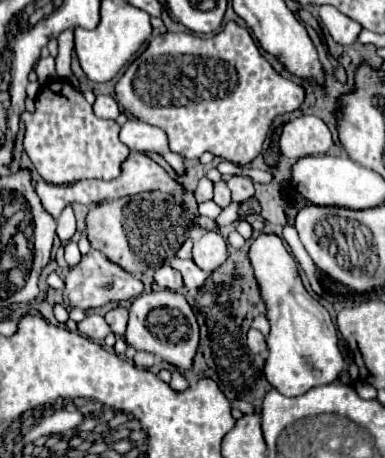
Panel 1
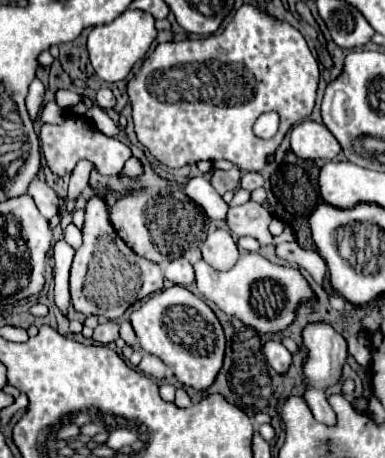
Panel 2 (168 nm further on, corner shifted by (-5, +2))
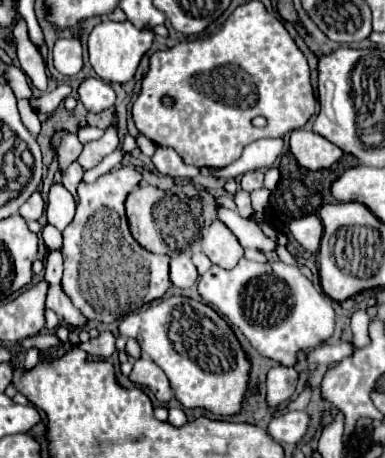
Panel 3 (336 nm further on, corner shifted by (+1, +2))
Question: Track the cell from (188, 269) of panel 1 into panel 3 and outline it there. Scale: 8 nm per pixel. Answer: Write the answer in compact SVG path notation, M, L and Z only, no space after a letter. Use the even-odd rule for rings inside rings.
M240 259L230 271L212 265L198 277L198 293L230 325L238 327L252 347L280 365L294 365L298 351L318 347L334 333L334 309L330 299L318 291L296 265L282 261L254 263Z

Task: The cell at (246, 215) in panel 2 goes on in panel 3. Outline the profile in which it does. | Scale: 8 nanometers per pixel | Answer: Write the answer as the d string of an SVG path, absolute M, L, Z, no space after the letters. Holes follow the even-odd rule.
M238 189L236 195L234 195L234 201L236 201L236 211L238 211L238 215L244 217L244 219L252 219L254 209L252 209L252 205L250 205L248 193L242 191L242 189Z

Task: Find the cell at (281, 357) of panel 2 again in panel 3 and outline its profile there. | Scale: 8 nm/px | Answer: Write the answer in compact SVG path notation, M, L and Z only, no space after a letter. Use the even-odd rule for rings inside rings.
M274 365L268 371L266 385L268 385L268 405L278 407L286 399L292 397L298 383L298 371L286 365Z

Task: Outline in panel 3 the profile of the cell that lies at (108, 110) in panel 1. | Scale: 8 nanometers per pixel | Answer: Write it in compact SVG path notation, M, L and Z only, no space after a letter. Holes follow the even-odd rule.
M86 79L78 87L78 99L84 103L84 107L92 113L100 113L114 105L114 89L104 83L102 79Z

